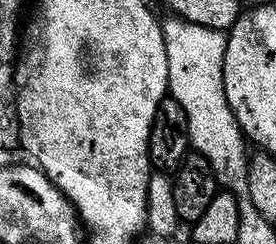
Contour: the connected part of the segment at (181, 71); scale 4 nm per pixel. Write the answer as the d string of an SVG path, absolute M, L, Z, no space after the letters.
M173 20L167 30L172 35L169 46L171 97L179 100L183 112L187 112L189 145L209 161L209 169L222 187L228 188L234 195L244 195L249 177L249 158L245 154L247 139L227 104L225 85L221 79L226 35L184 20Z

